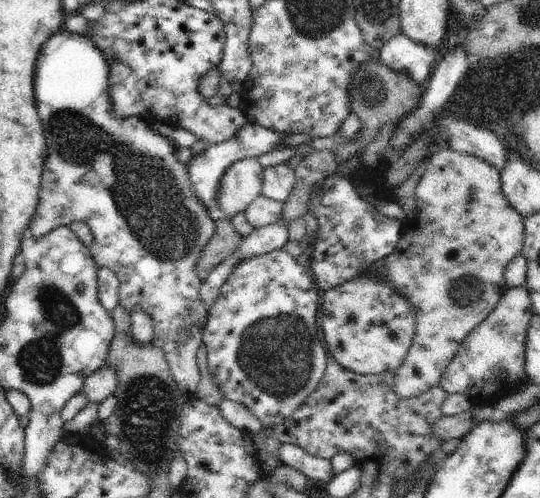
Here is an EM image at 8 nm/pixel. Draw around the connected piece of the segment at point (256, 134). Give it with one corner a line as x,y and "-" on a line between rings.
248,123
232,138
221,144
208,145
207,150
201,154
197,154
187,163
189,171
189,180
192,182
193,190
199,197
199,200
205,205
209,211
216,205
216,192
220,187
221,177
229,167
244,158
259,158
260,155
274,151
274,149
284,149
283,142
287,134
271,130
257,123

